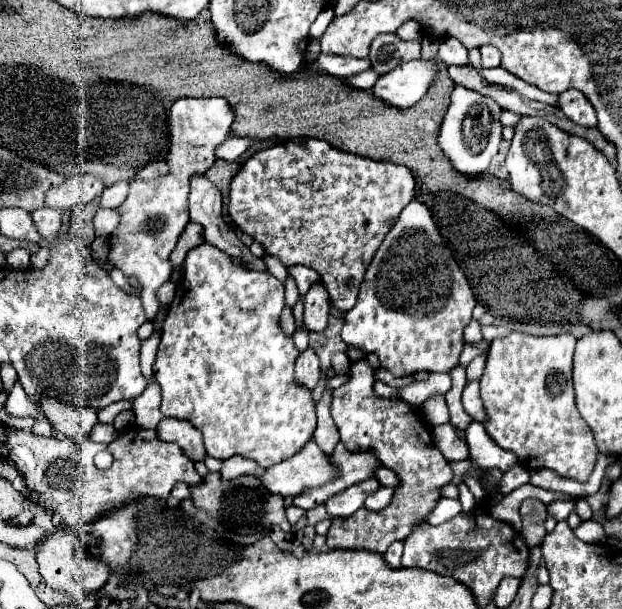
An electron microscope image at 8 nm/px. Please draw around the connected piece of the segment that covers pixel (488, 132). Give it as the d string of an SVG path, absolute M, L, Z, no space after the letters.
M461 85L455 87L455 91L451 93L451 105L443 117L443 123L439 127L439 137L437 137L439 147L443 149L443 153L453 163L455 169L459 169L465 175L469 173L477 175L487 171L501 143L503 127L499 123L499 115L501 115L501 107L493 99L483 97L477 91L465 89Z

